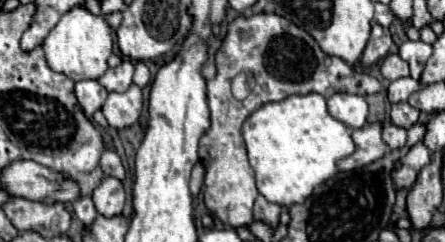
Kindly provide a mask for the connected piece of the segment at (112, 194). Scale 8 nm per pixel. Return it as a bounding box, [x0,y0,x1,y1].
[94,178,126,216]

